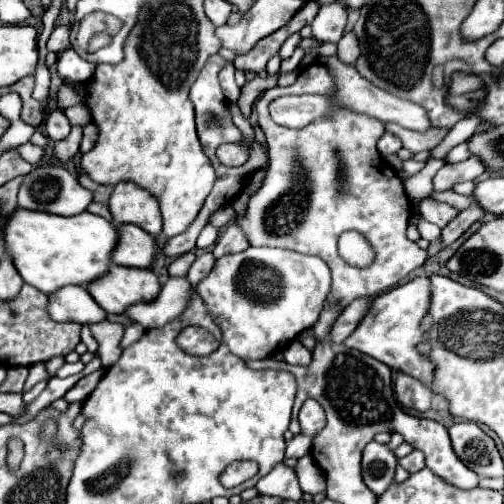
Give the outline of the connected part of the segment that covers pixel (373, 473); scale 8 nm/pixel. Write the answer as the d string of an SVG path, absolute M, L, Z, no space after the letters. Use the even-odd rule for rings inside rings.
M369 442L363 450L363 480L365 484L381 496L393 482L397 458L395 454L379 442Z

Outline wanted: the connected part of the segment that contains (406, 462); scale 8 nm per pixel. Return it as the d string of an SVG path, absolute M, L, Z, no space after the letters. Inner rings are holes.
M413 450L411 454L407 454L405 458L399 460L399 464L407 470L407 472L419 472L421 468L425 468L425 456L421 450Z

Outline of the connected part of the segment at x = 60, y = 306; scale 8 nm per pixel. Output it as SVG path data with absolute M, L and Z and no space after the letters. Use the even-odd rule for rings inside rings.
M63 288L63 292L55 292L55 296L49 296L49 316L53 316L57 322L95 324L103 322L107 318L107 312L93 300L87 288Z

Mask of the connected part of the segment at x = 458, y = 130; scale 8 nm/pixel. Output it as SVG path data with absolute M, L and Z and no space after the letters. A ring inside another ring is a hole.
M469 114L467 118L459 120L459 122L447 132L447 136L443 138L443 142L441 142L439 146L435 146L435 148L429 152L429 158L439 158L439 160L445 158L447 150L453 148L455 144L467 142L467 140L475 134L477 126L479 126L479 116L477 116L477 114Z

